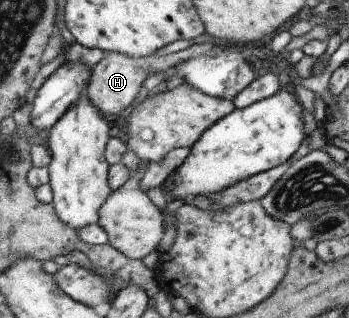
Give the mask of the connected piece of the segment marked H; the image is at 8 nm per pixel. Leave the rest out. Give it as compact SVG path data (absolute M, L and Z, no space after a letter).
M207 42L190 45L172 54L148 58L132 58L130 55L107 51L101 62L93 69L93 76L89 81L88 97L93 99L106 117L116 122L131 110L135 102L138 102L140 89L145 85L149 75L159 71L172 72L174 67L180 63L201 56L211 49L212 46Z

